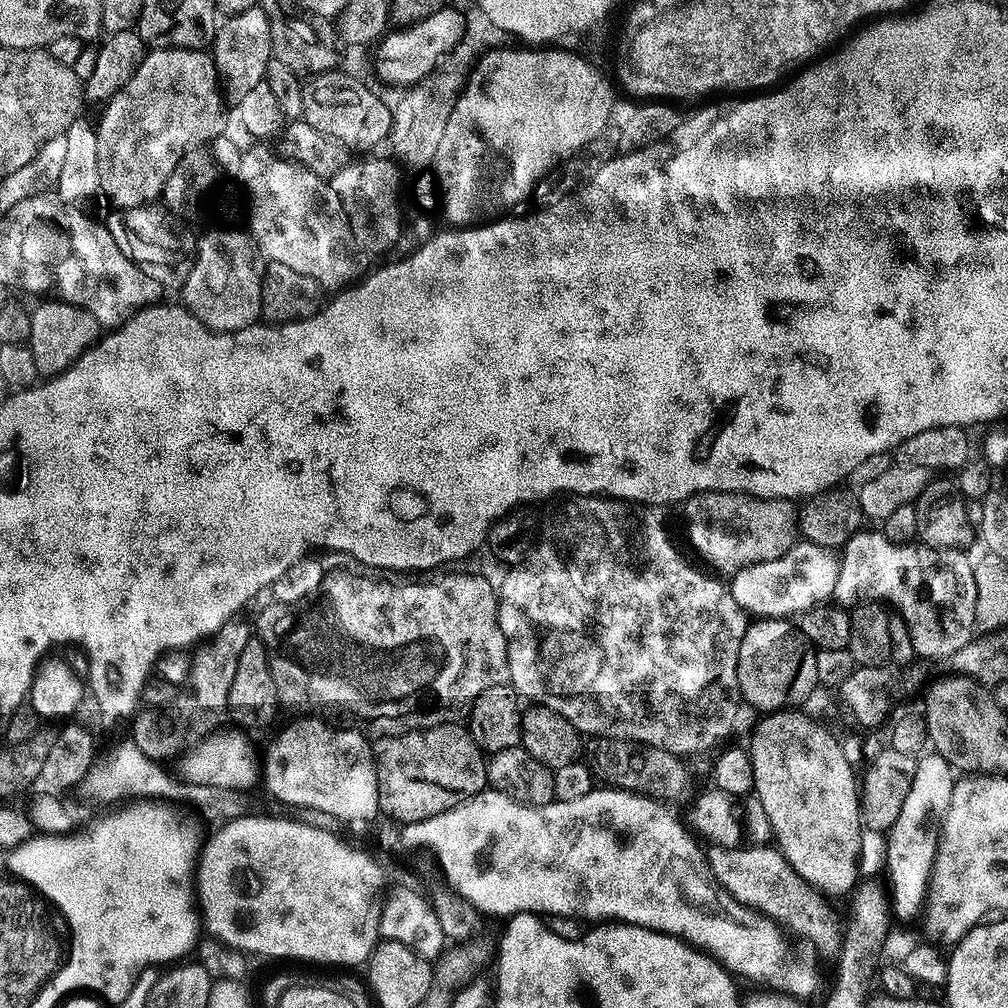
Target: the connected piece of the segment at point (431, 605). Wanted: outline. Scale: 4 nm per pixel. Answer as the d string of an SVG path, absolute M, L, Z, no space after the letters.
M329 571L318 589L318 595L314 602L308 608L308 612L304 612L296 621L293 622L289 628L280 628L277 632L263 633L262 639L265 648L268 650L268 661L270 662L270 674L276 683L276 698L281 709L289 708L290 711L296 712L292 714L299 714L304 718L319 718L333 726L339 726L344 730L351 730L353 732L361 732L366 738L383 738L385 736L401 736L404 732L417 732L423 728L433 728L439 724L454 724L461 719L460 715L467 713L471 709L472 704L479 698L486 690L491 688L498 688L509 683L508 678L508 643L502 634L502 630L498 626L498 614L496 613L496 601L498 599L497 589L494 587L493 581L483 574L477 576L467 576L464 572L456 572L453 576L444 576L441 580L436 580L433 584L391 584L388 580L371 580L363 571L360 572L331 572Z

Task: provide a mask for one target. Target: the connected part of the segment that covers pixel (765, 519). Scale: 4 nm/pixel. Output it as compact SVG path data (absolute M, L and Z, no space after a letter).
M698 492L683 501L683 508L688 519L689 542L720 572L735 574L751 564L770 562L794 543L794 508L787 500L763 500L757 496L743 496L740 492Z

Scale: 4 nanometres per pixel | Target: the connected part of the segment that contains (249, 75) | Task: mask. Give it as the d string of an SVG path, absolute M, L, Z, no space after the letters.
M259 6L244 8L217 27L212 37L210 55L216 64L216 75L227 99L239 102L253 86L265 83L268 64L272 61L270 18Z

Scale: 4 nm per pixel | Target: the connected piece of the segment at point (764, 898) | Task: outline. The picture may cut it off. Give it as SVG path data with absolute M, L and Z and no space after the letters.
M737 846L735 848L709 847L708 868L711 879L731 899L744 904L754 912L762 912L776 921L793 937L809 940L820 952L839 953L842 928L836 925L836 916L827 899L799 876L786 862L779 850L772 846Z

